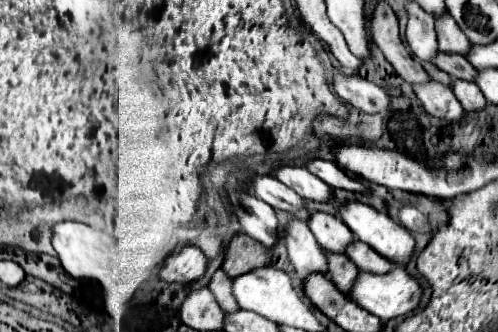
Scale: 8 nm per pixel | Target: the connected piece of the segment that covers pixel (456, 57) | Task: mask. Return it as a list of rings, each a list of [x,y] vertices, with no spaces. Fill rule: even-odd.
[[[439,52],[433,58],[433,64],[441,70],[445,70],[449,76],[453,78],[463,78],[463,80],[473,80],[475,68],[469,66],[467,58],[461,54],[447,54],[447,52]]]

